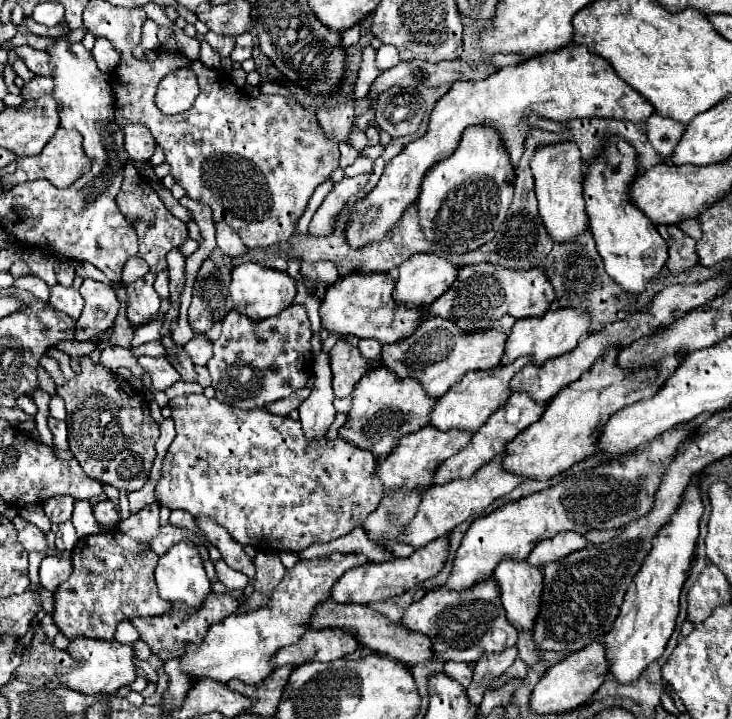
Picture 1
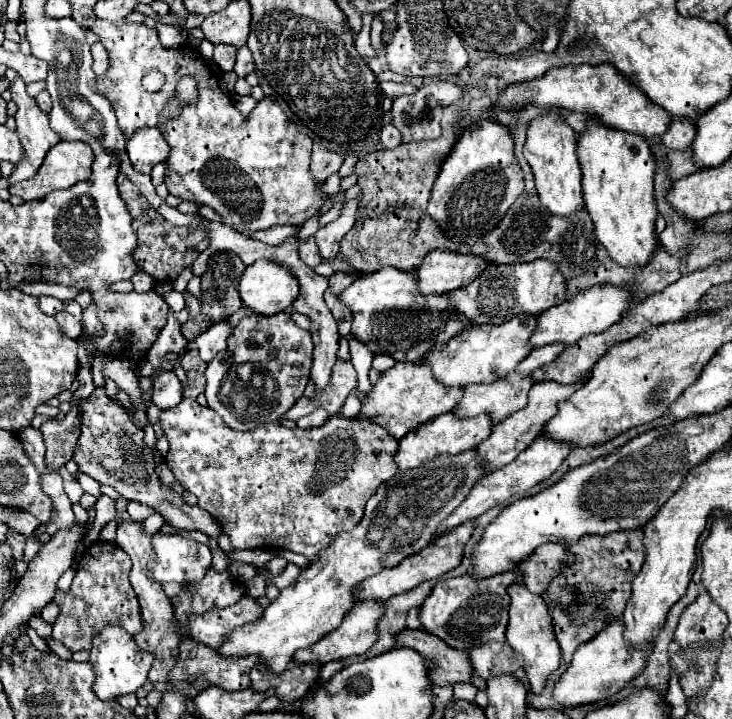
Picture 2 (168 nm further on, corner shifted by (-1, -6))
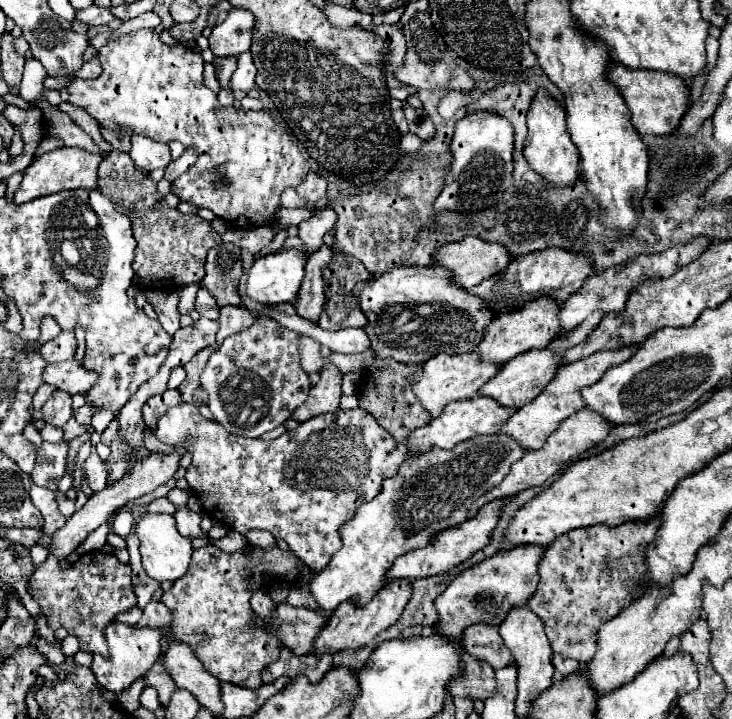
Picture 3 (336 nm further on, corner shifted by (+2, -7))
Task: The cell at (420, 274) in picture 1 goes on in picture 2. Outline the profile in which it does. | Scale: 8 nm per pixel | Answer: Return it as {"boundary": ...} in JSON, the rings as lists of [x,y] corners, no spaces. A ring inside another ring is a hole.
{"boundary":[[[449,249],[431,251],[417,269],[419,289],[423,295],[451,293],[475,281],[489,265],[479,255],[453,253]]]}

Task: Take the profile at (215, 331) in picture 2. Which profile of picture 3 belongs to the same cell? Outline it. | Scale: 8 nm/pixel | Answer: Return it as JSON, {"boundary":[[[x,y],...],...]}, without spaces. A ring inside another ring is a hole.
{"boundary":[[[224,306],[220,310],[220,318],[218,318],[220,328],[216,332],[216,344],[220,346],[224,342],[224,338],[246,330],[254,320],[256,320],[256,316],[252,316],[250,310],[246,310],[244,306]]]}

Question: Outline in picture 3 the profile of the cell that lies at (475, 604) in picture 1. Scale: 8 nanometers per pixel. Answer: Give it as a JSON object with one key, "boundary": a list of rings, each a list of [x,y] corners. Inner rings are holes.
{"boundary":[[[516,546],[514,550],[498,552],[474,568],[458,574],[434,602],[438,612],[434,630],[454,642],[460,642],[468,626],[488,624],[498,628],[506,620],[512,606],[524,606],[532,598],[532,592],[536,592],[540,556],[540,546]]]}

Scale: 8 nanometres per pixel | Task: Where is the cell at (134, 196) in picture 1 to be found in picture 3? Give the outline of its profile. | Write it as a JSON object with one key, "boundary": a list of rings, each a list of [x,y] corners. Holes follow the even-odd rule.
{"boundary":[[[112,150],[98,168],[98,188],[116,204],[116,210],[126,212],[132,222],[132,232],[138,242],[136,256],[132,262],[134,278],[160,280],[160,288],[178,288],[190,282],[200,282],[204,278],[204,256],[208,248],[222,244],[210,222],[202,220],[198,214],[180,214],[166,206],[164,196],[156,190],[156,182],[136,172],[132,160],[126,152]],[[128,172],[136,176],[128,178]]]}

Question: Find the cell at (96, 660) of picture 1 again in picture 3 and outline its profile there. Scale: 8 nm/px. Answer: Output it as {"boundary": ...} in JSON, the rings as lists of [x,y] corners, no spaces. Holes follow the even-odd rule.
{"boundary":[[[114,622],[106,628],[106,640],[108,640],[108,654],[106,656],[94,654],[90,668],[96,676],[96,682],[112,694],[120,694],[132,682],[136,682],[138,678],[144,678],[144,674],[154,666],[154,662],[160,656],[160,632],[156,630],[132,628],[128,624]]]}

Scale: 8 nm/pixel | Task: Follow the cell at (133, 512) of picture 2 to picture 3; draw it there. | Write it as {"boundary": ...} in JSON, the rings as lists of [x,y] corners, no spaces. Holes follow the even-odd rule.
{"boundary":[[[158,498],[158,500],[154,500],[154,502],[150,502],[146,506],[146,512],[148,514],[162,514],[162,512],[174,514],[176,512],[176,506],[172,506],[172,502],[168,502],[166,498]]]}

